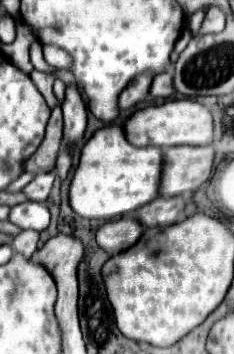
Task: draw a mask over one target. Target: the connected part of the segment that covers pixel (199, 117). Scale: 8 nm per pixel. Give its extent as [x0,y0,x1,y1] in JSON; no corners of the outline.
[124,99,212,147]

